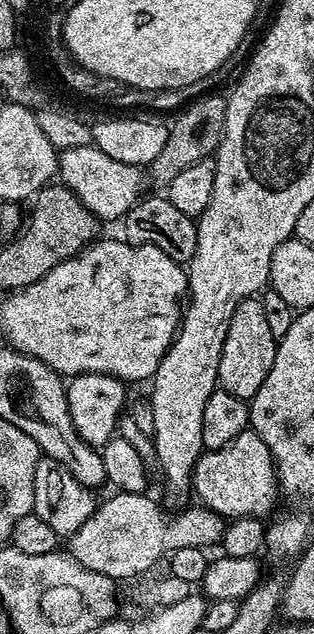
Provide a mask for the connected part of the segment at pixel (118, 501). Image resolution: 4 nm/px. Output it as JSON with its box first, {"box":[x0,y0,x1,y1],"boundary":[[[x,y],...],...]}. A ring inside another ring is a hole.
{"box":[68,491,167,582],"boundary":[[[115,491],[113,495],[111,500],[103,504],[101,501],[88,522],[69,536],[68,552],[80,566],[96,570],[96,574],[104,574],[115,582],[133,581],[145,577],[149,568],[167,555],[166,516],[162,513],[163,505],[158,505],[150,494]]]}

